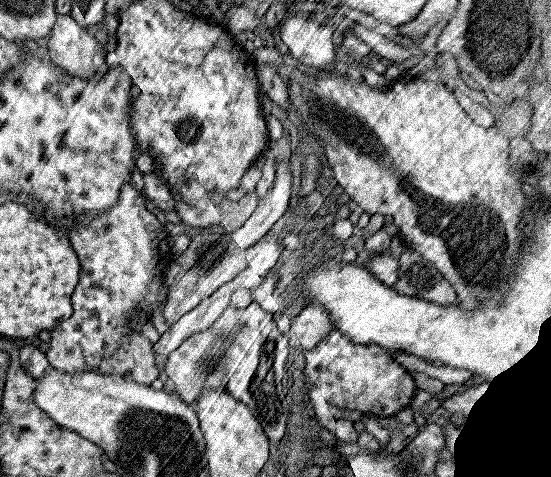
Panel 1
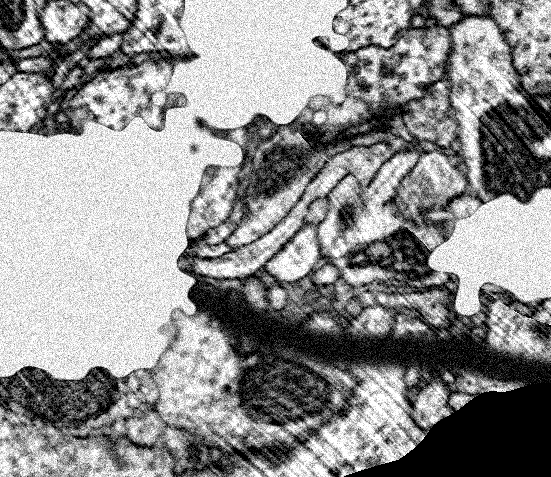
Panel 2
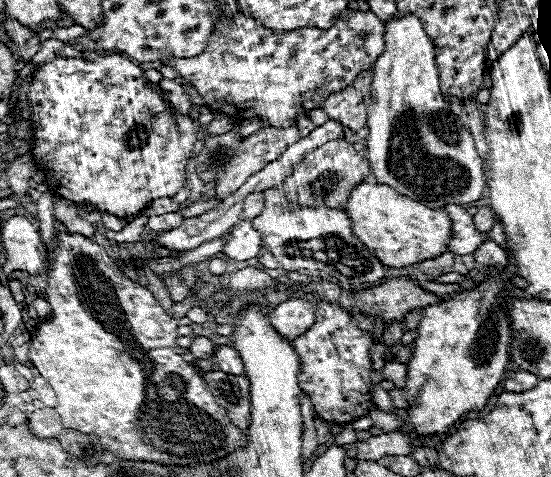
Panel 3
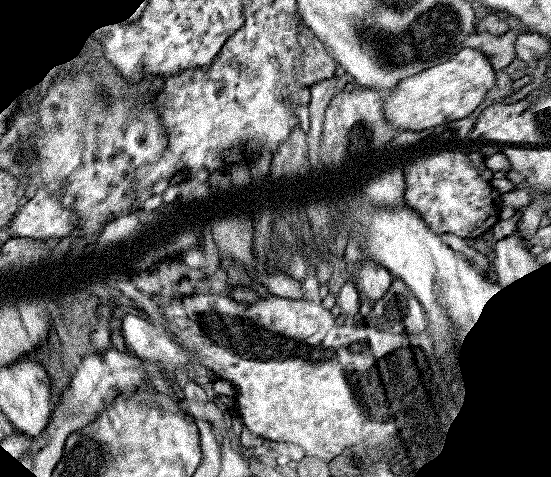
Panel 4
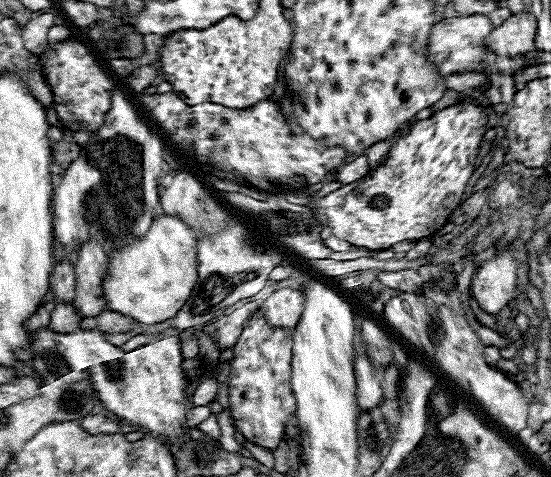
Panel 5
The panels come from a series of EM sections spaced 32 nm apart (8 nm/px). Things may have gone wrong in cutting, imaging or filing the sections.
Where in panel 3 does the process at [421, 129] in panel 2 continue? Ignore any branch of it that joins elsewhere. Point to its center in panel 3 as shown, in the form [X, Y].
[351, 106]

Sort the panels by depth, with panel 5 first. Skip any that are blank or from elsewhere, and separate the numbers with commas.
5, 2, 1, 3, 4

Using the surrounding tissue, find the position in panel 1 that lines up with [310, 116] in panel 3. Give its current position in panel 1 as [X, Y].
[152, 325]

